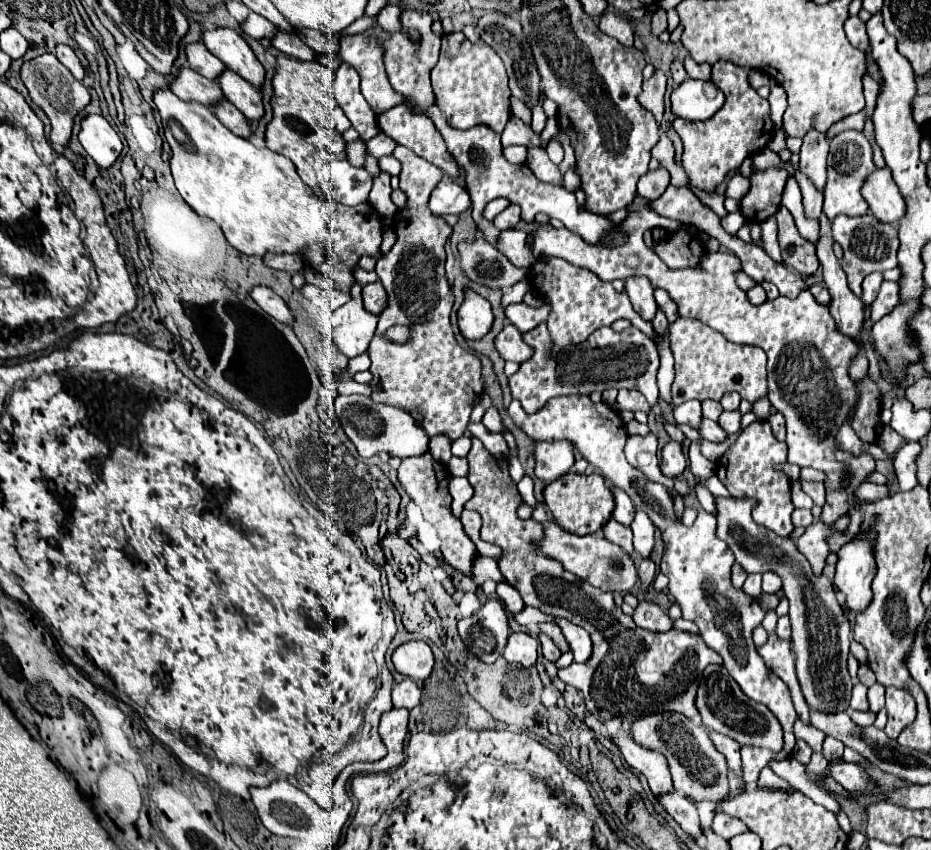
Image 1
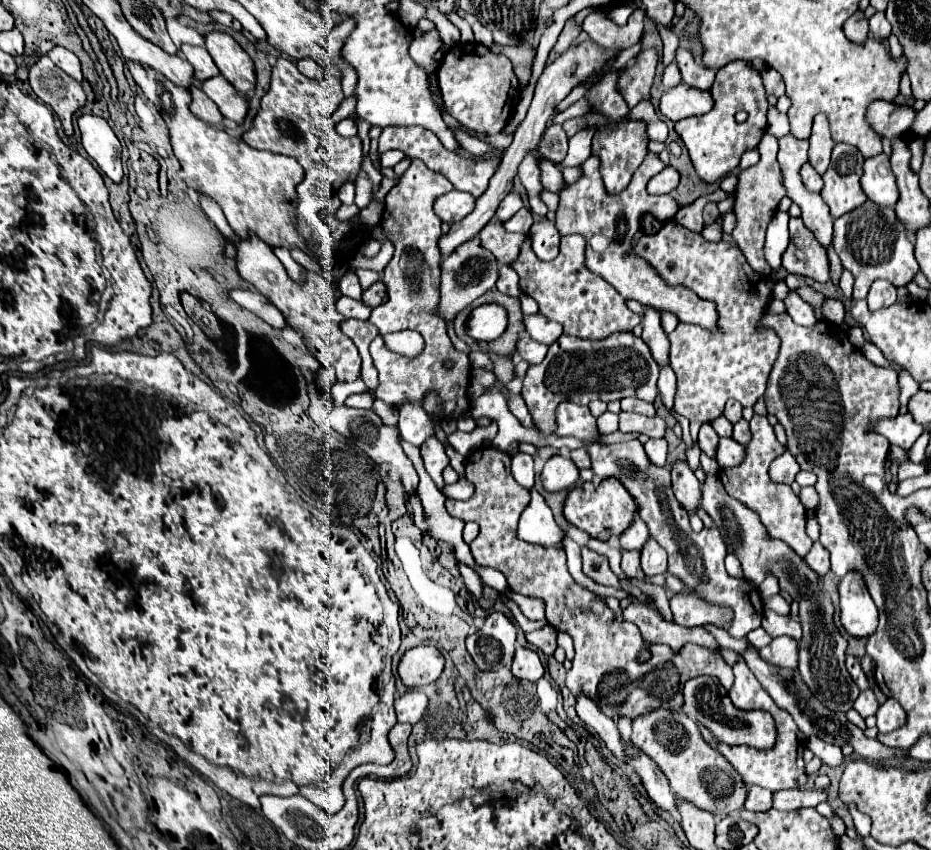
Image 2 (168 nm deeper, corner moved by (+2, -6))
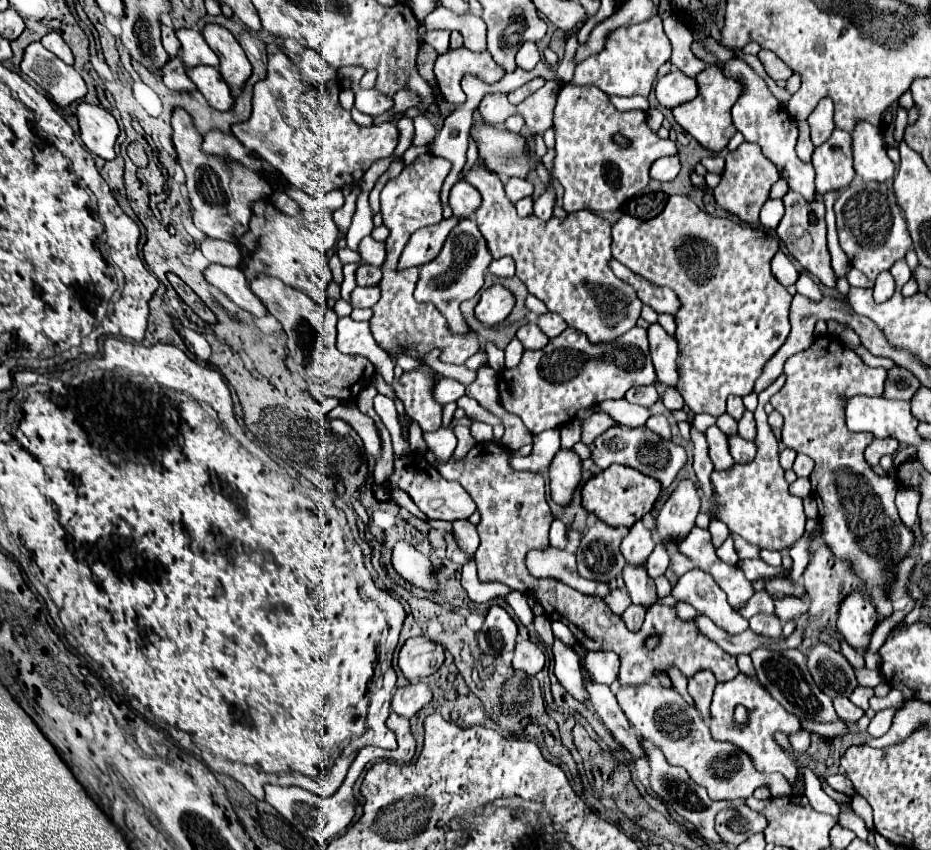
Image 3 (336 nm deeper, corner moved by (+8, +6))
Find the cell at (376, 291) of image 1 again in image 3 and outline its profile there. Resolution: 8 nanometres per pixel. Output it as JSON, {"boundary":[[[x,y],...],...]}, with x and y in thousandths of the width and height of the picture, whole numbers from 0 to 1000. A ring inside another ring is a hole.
{"boundary":[[[387,312],[382,319],[382,333],[387,338],[400,338],[406,335],[406,331],[410,328],[410,316],[402,314],[402,312]]]}

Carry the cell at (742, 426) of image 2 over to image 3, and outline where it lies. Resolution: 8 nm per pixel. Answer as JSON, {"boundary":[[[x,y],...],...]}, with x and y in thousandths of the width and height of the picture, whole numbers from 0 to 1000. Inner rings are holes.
{"boundary":[[[799,484],[799,491],[793,495],[793,512],[801,519],[810,519],[812,498],[810,498],[810,488],[806,484]]]}

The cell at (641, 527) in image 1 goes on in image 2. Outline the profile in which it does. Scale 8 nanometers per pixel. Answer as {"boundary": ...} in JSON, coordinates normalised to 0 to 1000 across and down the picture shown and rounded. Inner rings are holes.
{"boundary":[[[700,632],[692,639],[692,646],[687,651],[690,651],[690,669],[696,679],[705,674],[715,674],[715,651]]]}

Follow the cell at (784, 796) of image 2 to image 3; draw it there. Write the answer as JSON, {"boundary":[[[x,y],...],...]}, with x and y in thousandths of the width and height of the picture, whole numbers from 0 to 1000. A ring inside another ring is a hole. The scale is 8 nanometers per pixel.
{"boundary":[[[898,909],[898,912],[892,912],[889,914],[889,921],[898,928],[898,931],[902,931],[902,933],[909,933],[909,935],[917,935],[917,926],[913,924],[913,919],[911,919],[911,914],[907,912],[907,909]]]}

